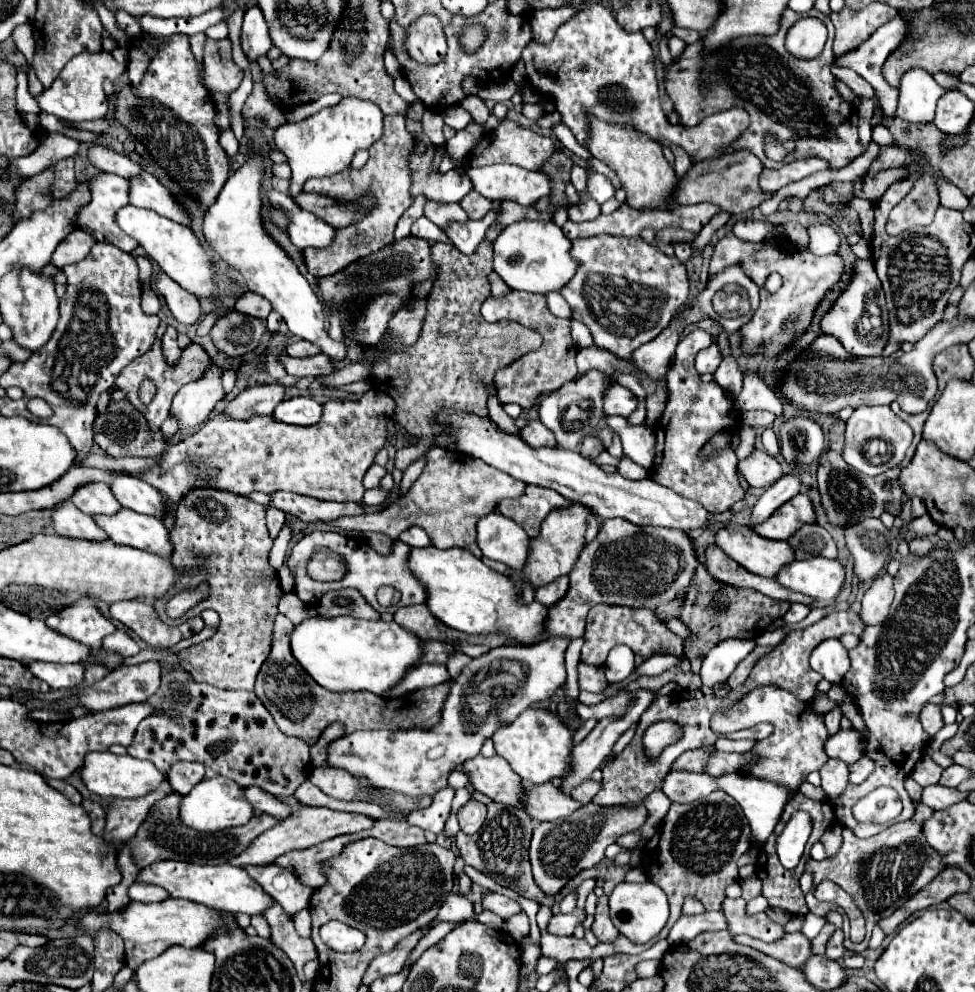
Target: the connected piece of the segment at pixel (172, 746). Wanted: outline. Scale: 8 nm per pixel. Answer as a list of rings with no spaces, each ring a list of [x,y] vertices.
[[[198,681],[178,683],[178,691],[188,695],[188,699],[162,715],[146,717],[138,725],[128,755],[152,761],[162,773],[174,761],[200,761],[242,787],[256,785],[272,795],[284,797],[292,795],[306,781],[312,769],[308,745],[302,739],[284,735],[256,693],[226,691]]]

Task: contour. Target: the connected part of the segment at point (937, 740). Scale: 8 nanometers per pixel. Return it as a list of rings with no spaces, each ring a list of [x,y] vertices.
[[[952,723],[952,725],[944,725],[932,739],[930,739],[930,745],[936,749],[936,747],[940,747],[946,739],[950,739],[954,733],[958,731],[958,723]]]

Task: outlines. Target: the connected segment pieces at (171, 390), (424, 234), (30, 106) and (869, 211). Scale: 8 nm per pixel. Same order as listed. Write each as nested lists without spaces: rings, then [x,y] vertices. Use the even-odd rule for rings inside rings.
[[[156,339],[156,343],[152,345],[152,349],[150,349],[148,353],[144,353],[144,355],[138,357],[138,359],[134,359],[134,361],[120,373],[120,377],[116,379],[116,389],[124,391],[126,401],[130,401],[130,403],[144,415],[144,419],[146,419],[150,431],[158,431],[160,425],[164,423],[168,411],[170,411],[172,399],[174,399],[174,395],[178,393],[178,389],[180,389],[182,385],[190,383],[190,381],[200,379],[200,377],[206,373],[206,369],[210,369],[210,361],[214,361],[214,359],[208,355],[208,351],[206,351],[202,345],[190,343],[186,349],[182,349],[182,355],[180,355],[178,363],[170,365],[170,363],[166,363],[164,353],[162,353],[162,339],[160,339],[160,341]],[[144,377],[150,377],[150,379],[156,381],[156,385],[158,385],[158,393],[156,393],[156,397],[152,399],[150,405],[142,405],[140,399],[138,399],[138,393],[136,393],[136,391],[138,391],[138,385],[140,385],[140,381],[142,381]]]
[[[420,217],[420,219],[414,221],[412,235],[414,237],[422,237],[422,239],[430,239],[430,241],[442,241],[442,243],[452,245],[450,237],[440,227],[436,227],[428,217]]]
[[[21,69],[17,70],[17,89],[16,89],[16,106],[20,112],[39,114],[39,108],[36,100],[28,91],[27,74]]]
[[[855,197],[850,202],[850,208],[858,212],[863,231],[863,238],[870,242],[873,234],[874,206],[868,200]]]

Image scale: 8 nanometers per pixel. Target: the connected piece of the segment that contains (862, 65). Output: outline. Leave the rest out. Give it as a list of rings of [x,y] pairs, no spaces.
[[[898,15],[894,21],[888,21],[888,23],[882,25],[878,31],[874,31],[874,33],[872,33],[860,47],[856,47],[856,49],[852,49],[850,53],[844,53],[844,55],[840,55],[840,57],[834,59],[834,65],[836,65],[836,67],[848,67],[848,69],[854,69],[856,73],[860,73],[860,75],[862,75],[862,77],[876,89],[878,97],[882,99],[884,115],[888,115],[888,117],[892,117],[892,115],[896,113],[898,91],[896,91],[894,87],[886,85],[886,81],[884,81],[884,77],[882,77],[882,65],[884,65],[886,57],[888,57],[888,55],[890,55],[890,53],[904,41],[904,37],[908,35],[908,31],[910,31],[910,23]]]

